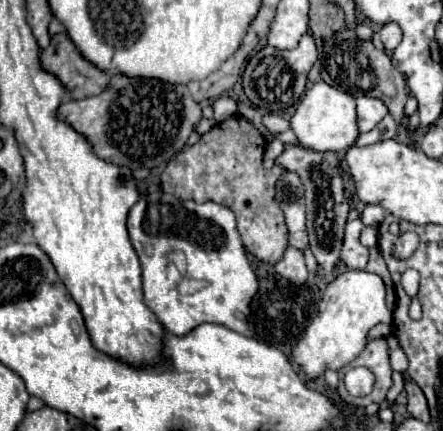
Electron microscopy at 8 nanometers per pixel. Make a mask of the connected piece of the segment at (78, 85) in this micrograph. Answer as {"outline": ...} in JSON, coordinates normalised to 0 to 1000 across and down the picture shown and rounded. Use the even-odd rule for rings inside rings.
{"outline":[[[133,77],[115,90],[115,104],[93,118],[88,142],[106,169],[124,174],[138,197],[165,216],[165,230],[223,220],[246,193],[246,174],[192,142],[147,77]]]}

